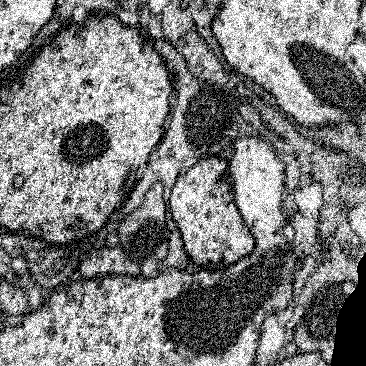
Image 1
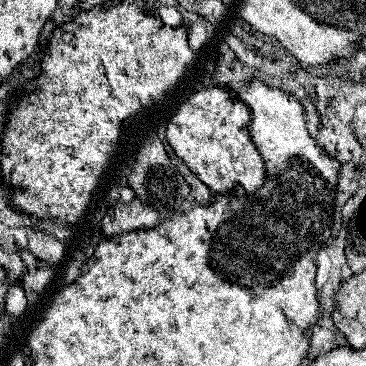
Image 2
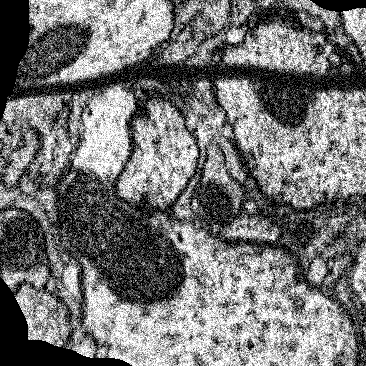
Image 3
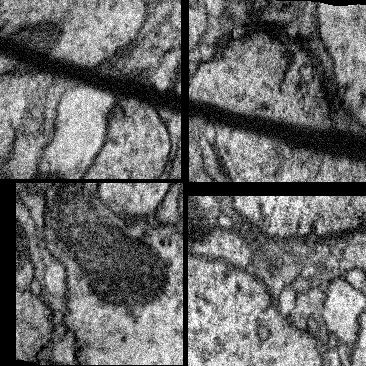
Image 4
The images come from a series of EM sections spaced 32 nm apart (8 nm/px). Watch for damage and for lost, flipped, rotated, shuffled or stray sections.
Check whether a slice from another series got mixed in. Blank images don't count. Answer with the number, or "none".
none

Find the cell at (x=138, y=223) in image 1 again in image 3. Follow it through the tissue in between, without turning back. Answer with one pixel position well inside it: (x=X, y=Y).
(x=218, y=199)

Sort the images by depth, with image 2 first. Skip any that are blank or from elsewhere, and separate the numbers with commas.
2, 3, 4, 1

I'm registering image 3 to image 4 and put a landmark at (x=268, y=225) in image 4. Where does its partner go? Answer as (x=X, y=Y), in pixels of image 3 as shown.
(x=295, y=200)

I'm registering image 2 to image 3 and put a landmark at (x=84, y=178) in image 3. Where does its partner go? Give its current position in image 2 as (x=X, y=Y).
(x=304, y=166)

